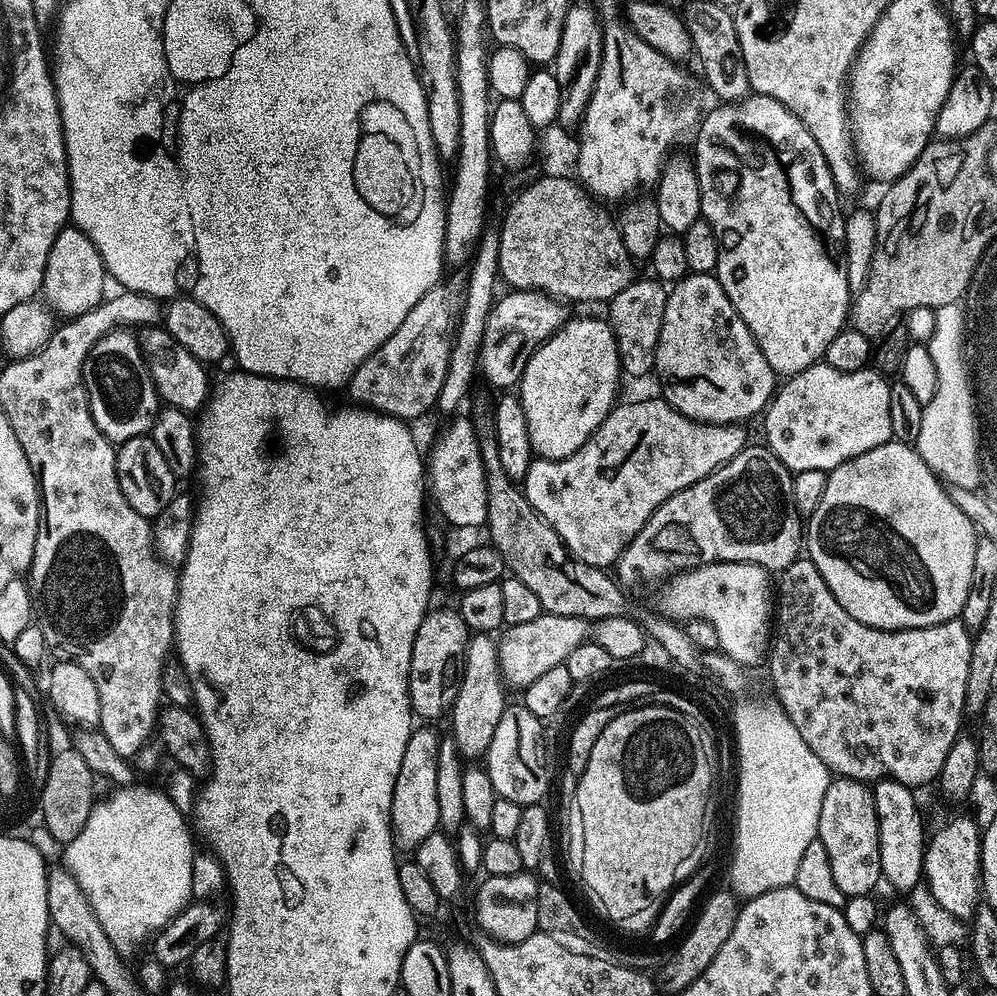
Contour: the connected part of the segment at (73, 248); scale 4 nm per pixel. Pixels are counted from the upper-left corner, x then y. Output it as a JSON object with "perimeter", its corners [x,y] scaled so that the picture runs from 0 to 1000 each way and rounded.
{"perimeter":[[[75,227],[61,229],[46,259],[42,297],[47,308],[53,314],[61,313],[64,319],[86,315],[86,311],[98,308],[101,301],[105,300],[104,281],[106,282],[104,264],[94,243],[90,243],[88,236]]]}

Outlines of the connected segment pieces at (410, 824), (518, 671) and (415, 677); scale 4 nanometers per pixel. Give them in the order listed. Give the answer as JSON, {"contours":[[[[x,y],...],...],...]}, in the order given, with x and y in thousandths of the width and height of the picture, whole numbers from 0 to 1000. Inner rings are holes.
{"contours":[[[[421,730],[411,737],[411,745],[407,745],[407,757],[403,757],[403,770],[399,772],[393,802],[393,845],[402,856],[412,856],[441,831],[437,780],[440,747],[438,737]]],[[[547,614],[536,620],[536,624],[524,624],[524,629],[507,630],[499,643],[502,678],[511,688],[514,686],[528,689],[536,685],[536,681],[548,677],[548,673],[567,666],[573,660],[574,654],[587,646],[591,639],[590,622],[571,617],[552,617]]],[[[456,609],[441,610],[430,613],[425,623],[418,631],[418,637],[413,649],[411,673],[407,680],[409,700],[413,706],[413,714],[418,720],[426,719],[429,723],[437,723],[443,715],[448,716],[456,700],[459,684],[463,678],[465,669],[465,654],[469,651],[471,636],[467,624],[463,624],[460,613]]]]}

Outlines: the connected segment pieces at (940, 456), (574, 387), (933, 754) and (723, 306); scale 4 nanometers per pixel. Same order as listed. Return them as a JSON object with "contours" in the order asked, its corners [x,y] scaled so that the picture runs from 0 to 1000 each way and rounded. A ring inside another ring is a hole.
{"contours":[[[[961,303],[949,304],[938,310],[937,333],[929,343],[940,372],[941,389],[936,400],[926,409],[921,430],[921,442],[917,448],[923,459],[936,473],[951,472],[952,480],[959,486],[977,486],[984,483],[984,467],[978,466],[977,430],[973,414],[973,398],[967,383],[967,373],[961,357],[963,337],[961,328],[966,327],[967,312]]],[[[609,320],[574,321],[555,333],[534,358],[522,379],[520,397],[528,416],[535,455],[543,462],[567,462],[593,440],[619,405],[618,381],[623,381],[623,355]]],[[[800,560],[780,578],[776,642],[768,663],[778,690],[777,702],[831,776],[878,785],[884,782],[884,767],[894,782],[906,787],[936,786],[949,765],[949,757],[953,757],[953,749],[964,738],[963,722],[969,719],[967,702],[977,643],[971,640],[965,623],[960,620],[932,631],[897,635],[874,631],[845,612],[814,562]]],[[[691,275],[685,281],[679,281],[673,286],[670,293],[670,302],[664,315],[662,338],[658,344],[658,352],[656,354],[656,373],[657,377],[662,377],[662,386],[666,389],[664,398],[665,401],[669,402],[672,409],[679,410],[685,418],[690,418],[694,422],[700,422],[703,426],[742,426],[747,424],[746,422],[752,421],[753,418],[759,417],[758,419],[761,419],[769,411],[780,390],[779,374],[774,372],[772,363],[764,355],[764,351],[758,345],[758,340],[748,327],[748,323],[744,323],[740,311],[736,311],[732,299],[728,299],[728,291],[724,291],[724,287],[719,283],[717,276],[714,275]]]]}

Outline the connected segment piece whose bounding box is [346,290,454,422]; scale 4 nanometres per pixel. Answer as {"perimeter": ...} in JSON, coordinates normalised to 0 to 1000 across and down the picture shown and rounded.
{"perimeter":[[[440,291],[429,293],[423,299],[419,299],[415,311],[411,311],[411,315],[407,315],[403,327],[399,327],[399,331],[395,331],[395,335],[391,335],[391,339],[387,339],[387,343],[383,343],[381,350],[375,355],[371,355],[371,359],[367,359],[367,363],[363,363],[363,367],[359,367],[359,371],[347,387],[347,394],[357,401],[354,403],[358,407],[364,408],[366,411],[387,418],[395,418],[406,424],[413,424],[416,418],[423,417],[428,410],[433,412],[437,409],[437,401],[443,391],[448,364],[451,362],[454,336],[455,309],[453,313],[452,303]]]}

